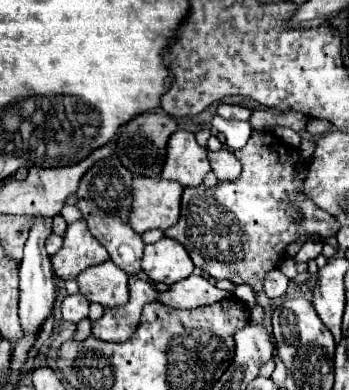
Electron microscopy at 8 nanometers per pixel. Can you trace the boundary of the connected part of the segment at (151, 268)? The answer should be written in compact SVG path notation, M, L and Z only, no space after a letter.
M162 237L154 245L144 247L142 271L152 281L162 281L166 285L174 285L192 275L194 263L176 239Z

